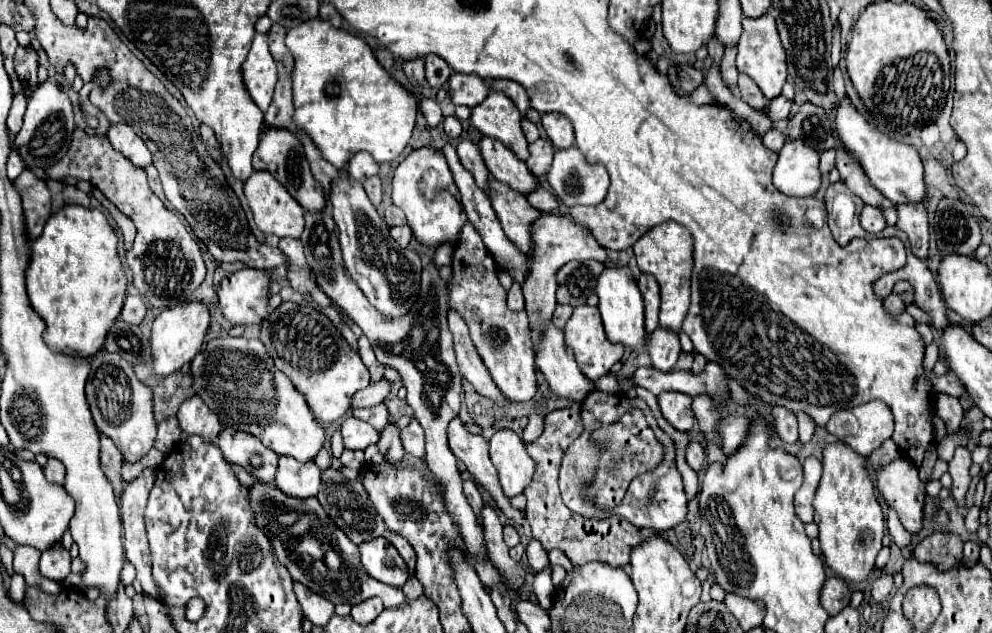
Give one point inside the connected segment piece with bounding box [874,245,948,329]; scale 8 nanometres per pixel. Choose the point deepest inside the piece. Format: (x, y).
(915, 271)

